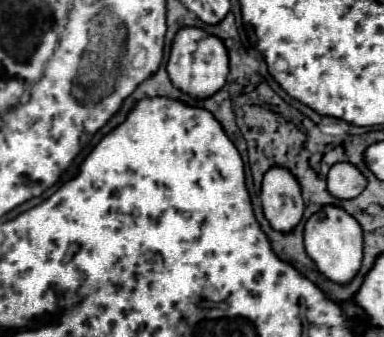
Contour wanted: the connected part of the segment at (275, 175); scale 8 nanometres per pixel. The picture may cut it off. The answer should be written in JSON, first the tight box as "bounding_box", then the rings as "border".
{"bounding_box":[261,168,303,234],"border":[[[271,168],[261,188],[263,214],[271,228],[287,234],[303,218],[303,198],[295,176],[285,168]]]}

